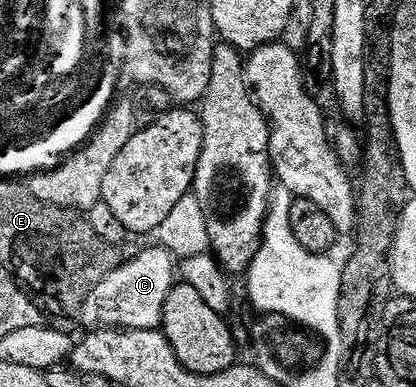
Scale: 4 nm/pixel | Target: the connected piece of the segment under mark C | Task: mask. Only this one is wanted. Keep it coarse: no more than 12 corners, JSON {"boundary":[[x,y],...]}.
{"boundary":[[168,246],[120,264],[97,288],[97,315],[156,331],[179,263]]}

